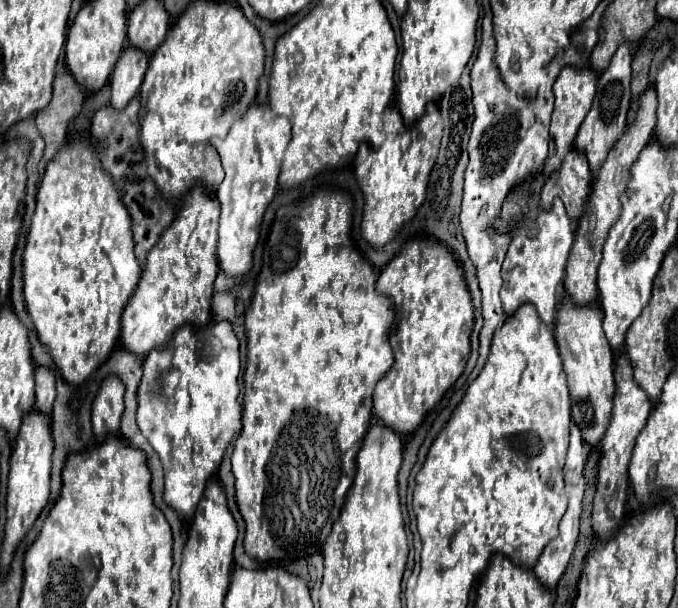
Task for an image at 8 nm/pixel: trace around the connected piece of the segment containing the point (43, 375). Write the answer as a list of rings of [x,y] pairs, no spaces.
[[[35,365],[35,395],[37,395],[35,407],[41,413],[49,415],[55,401],[55,373],[49,367]]]

